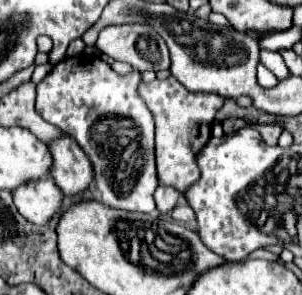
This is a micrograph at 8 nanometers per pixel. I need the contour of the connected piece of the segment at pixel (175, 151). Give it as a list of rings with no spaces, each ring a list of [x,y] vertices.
[[[173,76],[167,80],[153,80],[139,84],[139,96],[147,102],[155,118],[155,164],[157,164],[157,180],[161,186],[171,186],[177,192],[185,194],[195,180],[199,180],[197,152],[211,138],[211,124],[215,114],[223,106],[225,98],[215,96],[211,92],[191,92],[181,86]]]

